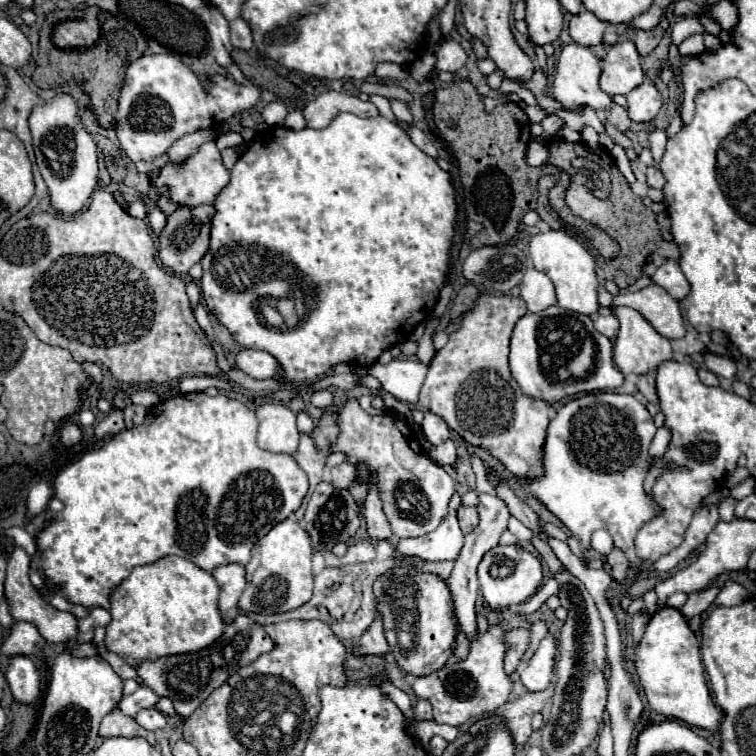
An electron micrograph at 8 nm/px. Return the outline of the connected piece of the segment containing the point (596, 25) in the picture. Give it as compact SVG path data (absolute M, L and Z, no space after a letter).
M579 12L569 20L569 34L581 46L597 46L603 44L605 24L597 20L591 12Z

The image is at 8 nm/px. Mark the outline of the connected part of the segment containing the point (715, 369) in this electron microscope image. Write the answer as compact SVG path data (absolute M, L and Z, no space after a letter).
M705 352L703 362L717 376L723 376L723 378L733 378L735 376L735 362L727 356L717 356L717 354Z

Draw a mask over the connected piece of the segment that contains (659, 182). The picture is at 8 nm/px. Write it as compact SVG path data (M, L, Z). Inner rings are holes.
M649 166L649 168L647 168L647 184L649 184L651 188L663 188L665 178L663 178L663 174L661 174L659 168L655 168L655 166Z

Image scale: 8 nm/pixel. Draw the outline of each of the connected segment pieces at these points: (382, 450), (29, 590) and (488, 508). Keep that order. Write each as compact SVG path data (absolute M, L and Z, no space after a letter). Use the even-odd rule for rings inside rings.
M349 398L337 412L337 426L339 436L329 446L329 450L343 452L349 464L353 464L355 468L359 468L359 464L365 464L367 470L365 480L355 478L353 484L347 488L355 502L363 506L375 472L375 486L383 502L383 512L391 524L393 538L399 540L411 536L425 536L427 532L435 530L439 522L447 516L447 506L455 492L455 480L421 448L411 424L389 412L371 416L359 406L359 400Z
M15 548L11 558L9 558L7 578L5 578L5 598L7 598L9 614L13 616L13 620L33 624L47 642L63 642L65 644L67 640L77 636L77 618L71 612L55 610L51 604L47 604L43 600L43 596L31 584L31 580L29 580L29 558L23 552L23 548Z
M479 494L477 512L479 512L479 526L465 536L463 550L457 556L455 568L453 568L453 572L451 572L449 580L447 580L449 590L451 590L451 598L453 598L453 606L455 606L455 618L457 618L457 624L459 624L459 632L469 642L473 642L477 638L477 624L475 624L475 598L477 598L477 592L479 592L477 566L479 566L481 558L485 556L485 552L489 552L493 546L499 544L499 536L507 528L507 520L511 516L505 502L499 500L497 496L491 496L491 494Z

